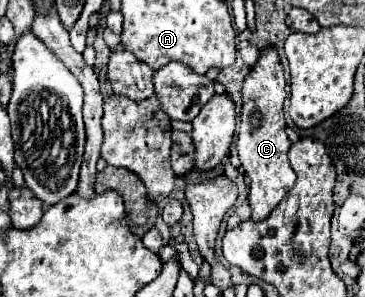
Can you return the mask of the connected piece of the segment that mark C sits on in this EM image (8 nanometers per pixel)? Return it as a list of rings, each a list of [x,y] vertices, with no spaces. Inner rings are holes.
[[[267,48],[261,52],[257,64],[245,76],[241,92],[243,92],[243,110],[237,134],[237,152],[241,168],[249,176],[249,206],[253,210],[251,218],[265,220],[295,184],[295,172],[287,160],[291,142],[285,132],[285,118],[283,118],[285,76],[277,50]]]

